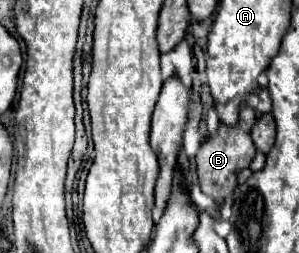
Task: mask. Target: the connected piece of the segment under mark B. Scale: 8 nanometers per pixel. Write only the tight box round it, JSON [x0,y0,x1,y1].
[196,103,256,201]

